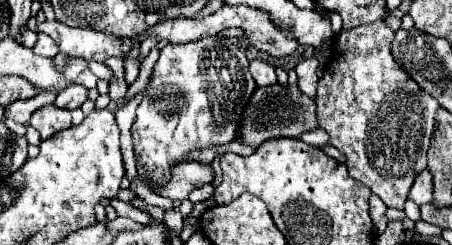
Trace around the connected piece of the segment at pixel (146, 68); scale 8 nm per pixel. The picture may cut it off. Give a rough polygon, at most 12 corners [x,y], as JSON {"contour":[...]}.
{"contour":[[155,47],[142,61],[132,95],[146,89],[160,50]]}

